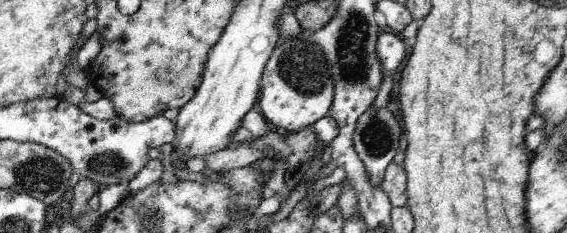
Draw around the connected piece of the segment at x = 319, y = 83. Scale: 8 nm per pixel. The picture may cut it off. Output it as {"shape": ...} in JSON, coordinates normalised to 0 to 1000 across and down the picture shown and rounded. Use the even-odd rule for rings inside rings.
{"shape":[[[536,155],[534,167],[506,159],[501,185],[485,197],[474,262],[467,279],[464,322],[459,339],[459,399],[453,472],[464,494],[474,536],[501,571],[524,571],[538,549],[547,549],[557,519],[582,485],[589,421],[591,356],[580,305],[577,253],[563,193],[545,185]]]}

